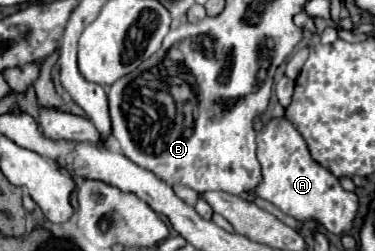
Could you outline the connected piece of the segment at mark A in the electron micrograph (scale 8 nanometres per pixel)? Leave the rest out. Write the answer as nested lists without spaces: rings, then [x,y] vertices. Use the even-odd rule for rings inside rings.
[[[271,119],[257,133],[257,161],[263,181],[255,187],[255,193],[261,199],[271,201],[285,215],[297,221],[313,221],[333,235],[343,235],[353,229],[359,211],[357,195],[345,191],[335,175],[311,159],[303,137],[287,119]]]

